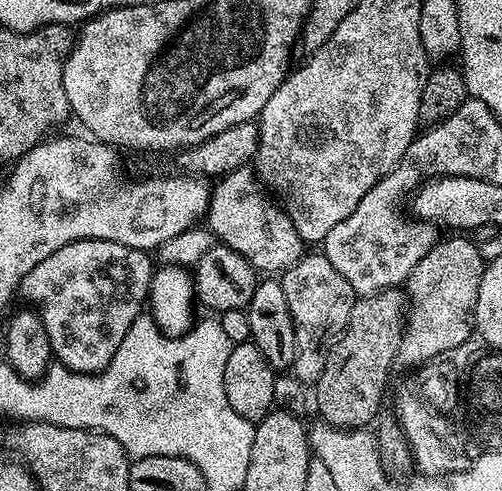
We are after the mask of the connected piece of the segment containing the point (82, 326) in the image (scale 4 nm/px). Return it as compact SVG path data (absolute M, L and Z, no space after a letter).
M78 239L57 249L41 265L33 265L19 282L21 300L28 299L49 333L52 356L70 371L96 375L121 349L125 333L144 314L151 289L152 256L113 241Z

